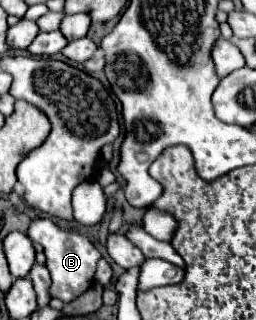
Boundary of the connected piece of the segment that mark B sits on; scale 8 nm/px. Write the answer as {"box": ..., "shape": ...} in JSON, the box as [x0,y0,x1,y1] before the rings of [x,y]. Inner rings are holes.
{"box":[28,218,100,304],"shape":[[[50,218],[32,220],[30,226],[28,226],[28,236],[34,242],[44,246],[44,254],[48,258],[46,266],[48,266],[50,278],[52,278],[52,288],[50,288],[52,298],[60,298],[64,304],[68,304],[92,286],[96,264],[100,260],[100,252],[92,246],[92,242],[88,238],[84,238],[76,232],[60,230]]]}

